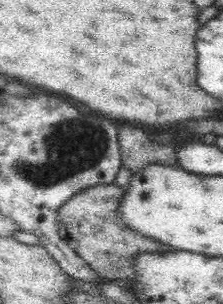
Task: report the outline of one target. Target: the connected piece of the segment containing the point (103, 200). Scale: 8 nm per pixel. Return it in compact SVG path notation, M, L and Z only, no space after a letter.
M114 183L98 184L79 191L70 200L63 203L57 214L57 233L67 246L82 258L86 265L101 279L133 279L133 260L139 254L174 251L166 244L143 236L137 229L131 229L123 223L119 215L119 202L125 190Z

